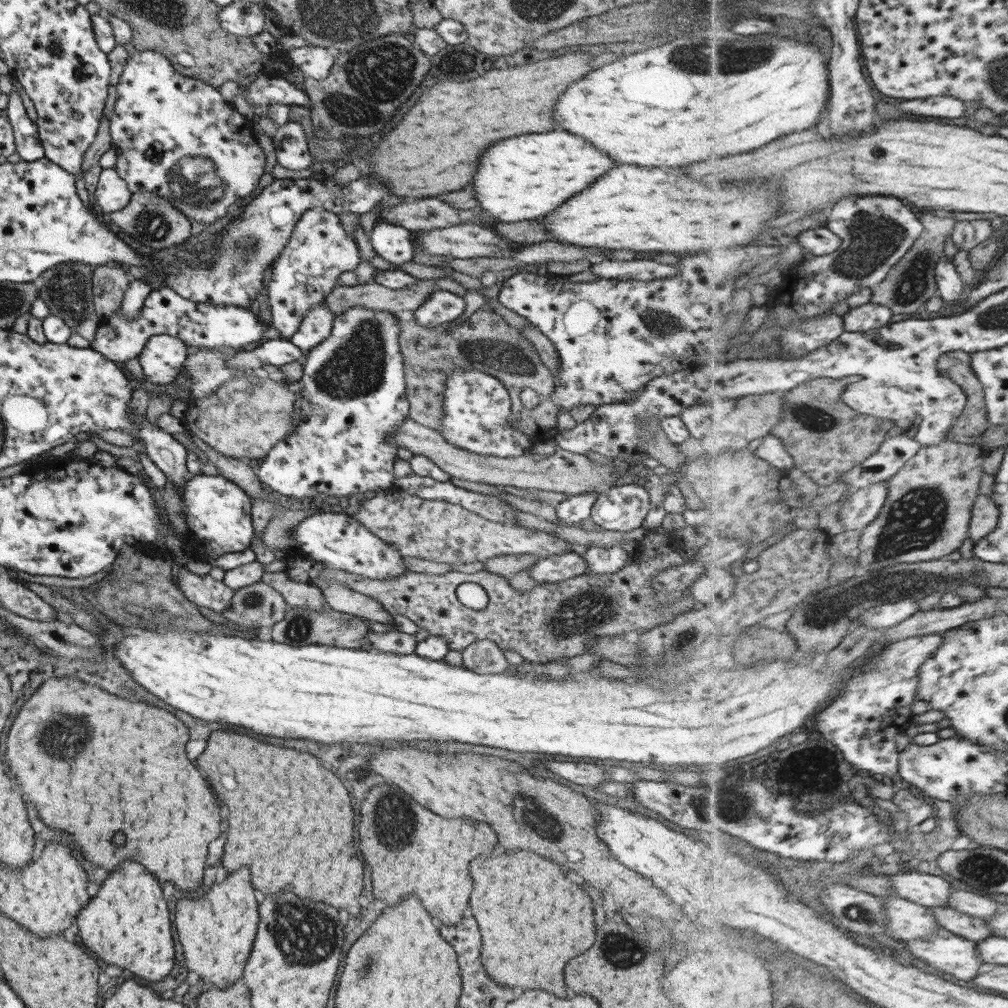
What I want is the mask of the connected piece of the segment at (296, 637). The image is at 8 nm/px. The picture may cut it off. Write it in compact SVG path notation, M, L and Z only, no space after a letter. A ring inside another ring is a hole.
M326 600L323 610L308 610L307 608L289 605L288 608L292 609L288 609L285 617L273 626L273 641L280 644L292 644L294 646L323 644L324 646L336 646L338 648L358 649L360 640L370 631L368 625L363 623L366 618L332 610L327 606Z

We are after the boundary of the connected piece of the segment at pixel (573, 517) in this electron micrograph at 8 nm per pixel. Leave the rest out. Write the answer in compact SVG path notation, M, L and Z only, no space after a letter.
M583 492L578 496L568 496L564 501L556 505L556 517L566 527L578 527L580 522L591 517L591 508L596 502L599 492Z

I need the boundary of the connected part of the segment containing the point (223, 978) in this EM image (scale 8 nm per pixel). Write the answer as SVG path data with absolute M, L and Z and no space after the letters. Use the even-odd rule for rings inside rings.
M240 868L222 884L214 884L202 898L180 900L174 926L178 930L188 970L198 972L214 988L226 988L237 980L242 980L246 963L253 951L258 920L258 904L250 884L248 868Z

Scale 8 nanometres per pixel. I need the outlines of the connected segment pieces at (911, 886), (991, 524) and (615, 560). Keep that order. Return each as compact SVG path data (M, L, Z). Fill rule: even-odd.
M922 872L895 874L890 878L898 896L928 907L949 906L954 886L942 876Z
M980 495L977 498L974 510L974 520L970 528L970 537L980 543L984 538L988 538L992 532L998 530L1001 510L997 502L988 495Z
M622 546L612 548L590 547L581 550L587 566L587 572L594 574L614 574L628 563L628 553Z

